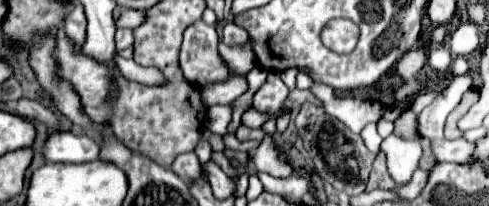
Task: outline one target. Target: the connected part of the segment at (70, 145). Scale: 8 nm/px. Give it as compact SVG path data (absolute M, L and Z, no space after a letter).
M56 132L46 138L42 156L46 162L70 162L82 164L96 160L100 146L88 136L74 136L72 132Z

